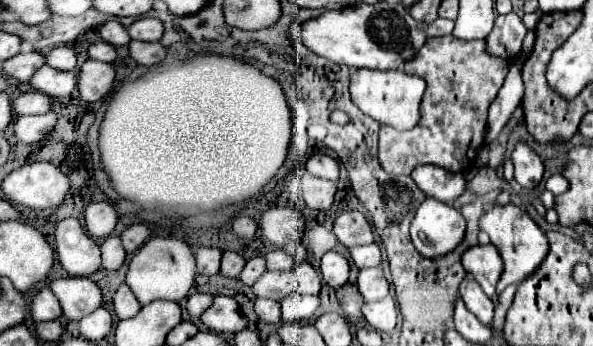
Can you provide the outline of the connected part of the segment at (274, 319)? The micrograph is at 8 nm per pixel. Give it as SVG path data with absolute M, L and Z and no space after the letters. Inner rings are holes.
M257 298L255 300L255 314L269 324L279 324L281 322L281 306L275 300L267 298Z

